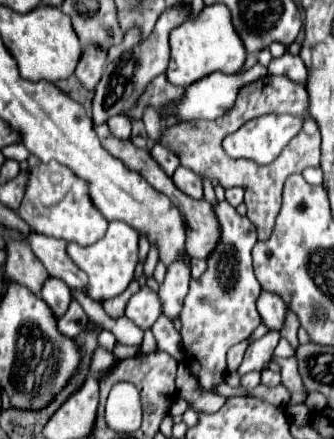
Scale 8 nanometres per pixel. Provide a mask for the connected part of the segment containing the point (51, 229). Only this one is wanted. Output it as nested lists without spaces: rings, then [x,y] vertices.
[[[50,161],[48,165],[42,163],[32,169],[30,183],[26,187],[18,215],[36,233],[64,239],[68,243],[76,241],[80,245],[96,243],[100,237],[104,237],[108,227],[104,215],[96,209],[96,205],[92,205],[92,199],[88,197],[88,183],[76,177],[68,167],[60,165],[58,161]]]

